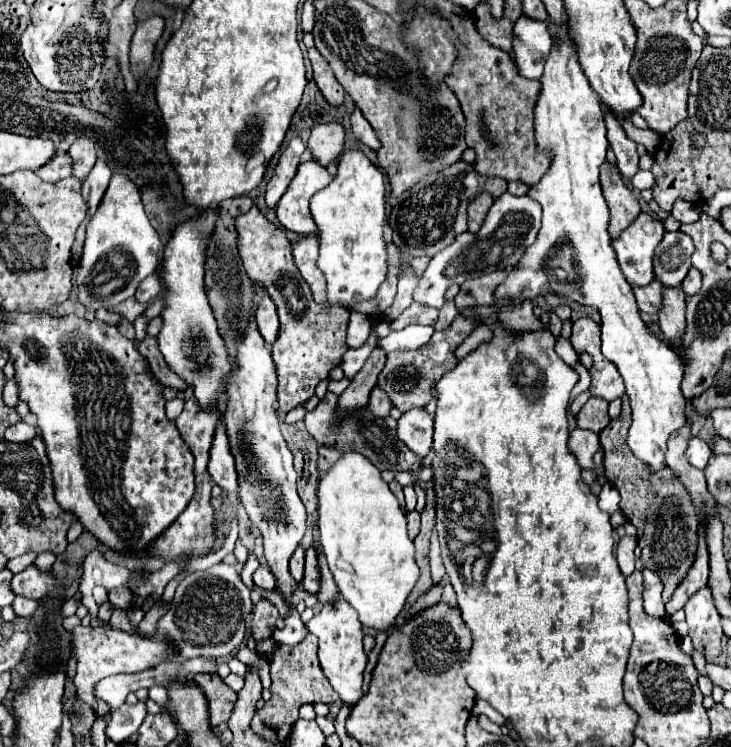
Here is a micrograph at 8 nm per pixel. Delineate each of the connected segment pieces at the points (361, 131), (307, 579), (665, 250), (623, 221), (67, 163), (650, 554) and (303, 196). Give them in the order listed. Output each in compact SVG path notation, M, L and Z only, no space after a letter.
M358 108L352 110L352 114L350 114L350 124L352 124L352 132L354 132L354 136L356 136L358 140L362 140L362 142L364 142L366 146L370 146L372 150L378 150L378 148L380 148L378 138L376 138L376 134L374 134L372 126L366 122L366 118L362 116L362 112L360 112Z
M310 546L306 550L306 570L304 570L304 580L302 588L310 594L320 592L320 568L318 568L318 550Z
M666 232L658 248L654 250L654 274L666 288L680 288L690 270L690 256L694 252L692 238L688 234Z
M608 160L602 164L600 184L610 208L608 232L612 238L616 238L616 234L620 234L632 222L632 218L640 214L640 204L638 198L632 194L632 190L622 182L616 166L612 166Z
M56 154L56 158L52 162L48 162L48 166L44 166L44 170L36 170L36 174L44 182L64 180L64 178L72 176L72 158L68 154Z
M620 414L610 420L608 428L600 432L600 444L604 450L604 472L608 482L620 492L620 510L622 514L636 526L638 530L638 546L642 548L642 564L644 568L654 570L662 584L662 600L668 604L678 584L684 580L688 570L692 568L698 552L698 528L700 518L692 504L692 498L680 478L666 466L664 470L652 470L638 458L634 458L632 450L628 450L626 434L630 428L628 416Z
M316 160L302 162L294 180L290 182L286 194L276 204L276 216L280 224L296 234L316 234L316 224L310 214L310 198L328 182L332 182L332 174L318 164Z

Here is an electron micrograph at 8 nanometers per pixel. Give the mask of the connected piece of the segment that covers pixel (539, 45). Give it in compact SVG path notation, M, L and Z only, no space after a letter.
M520 16L514 30L514 50L512 58L524 78L540 78L544 62L550 54L552 38L548 34L546 22L538 22L526 16Z

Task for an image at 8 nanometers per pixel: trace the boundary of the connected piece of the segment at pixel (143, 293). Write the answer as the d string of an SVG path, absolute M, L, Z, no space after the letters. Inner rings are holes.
M154 272L154 274L150 274L146 280L142 280L142 284L138 286L138 290L136 290L136 294L134 294L138 302L148 302L148 300L152 300L154 296L160 294L162 282L156 280L156 278L160 278L160 276Z

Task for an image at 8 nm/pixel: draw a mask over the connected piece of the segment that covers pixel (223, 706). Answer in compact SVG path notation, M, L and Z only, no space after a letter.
M196 674L192 682L198 684L208 698L212 726L216 728L220 722L228 722L236 704L236 692L228 688L218 674Z

